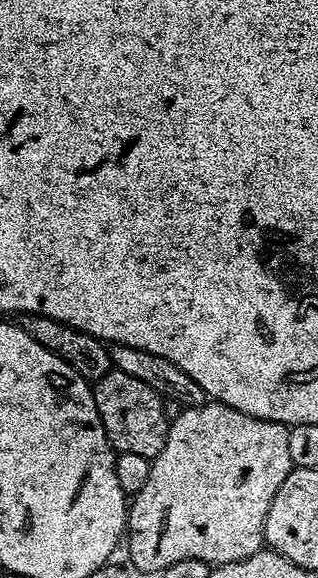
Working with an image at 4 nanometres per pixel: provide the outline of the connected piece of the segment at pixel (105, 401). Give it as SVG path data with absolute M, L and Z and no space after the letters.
M112 368L100 381L94 382L93 392L105 435L116 454L128 453L153 459L165 447L169 415L163 409L164 398L153 392L141 379L125 375Z

